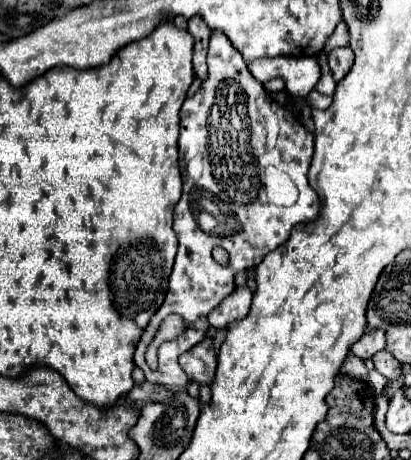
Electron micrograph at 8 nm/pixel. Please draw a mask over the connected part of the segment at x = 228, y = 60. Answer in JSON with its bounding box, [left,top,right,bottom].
[135,33,319,387]

